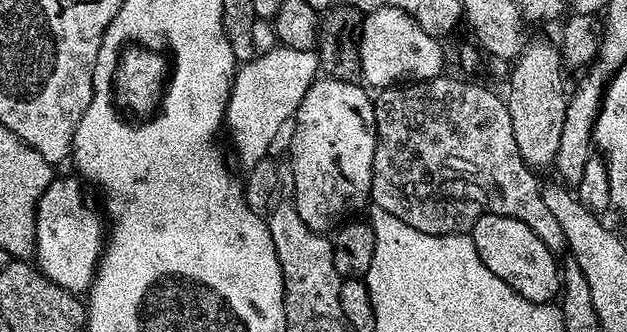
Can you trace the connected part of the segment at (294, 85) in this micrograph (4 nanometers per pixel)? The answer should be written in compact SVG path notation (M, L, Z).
M274 46L267 53L259 54L254 60L244 63L236 71L233 77L231 90L227 98L227 111L225 113L225 128L231 131L231 144L235 147L235 152L239 155L239 160L243 164L262 165L268 159L271 143L275 140L275 135L286 126L294 117L295 111L301 106L303 96L311 89L315 83L319 72L320 57L315 52L302 52L292 48Z

